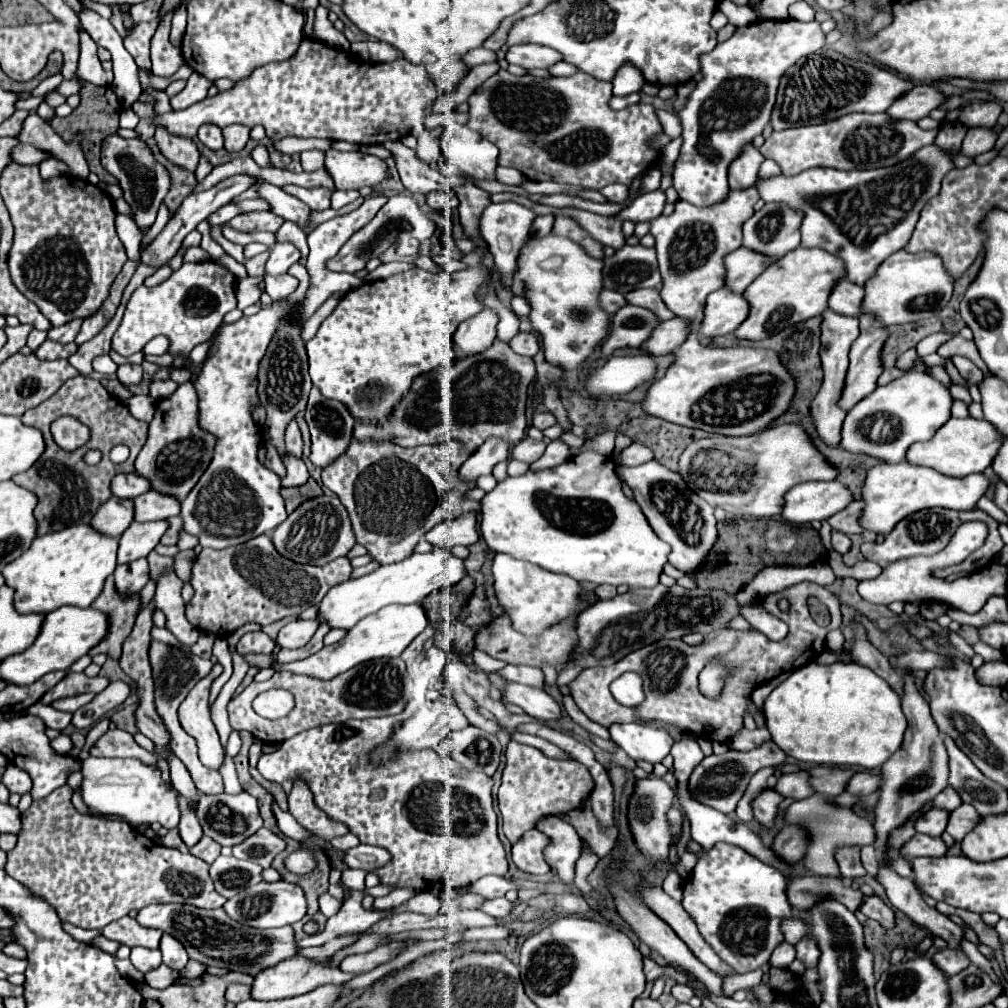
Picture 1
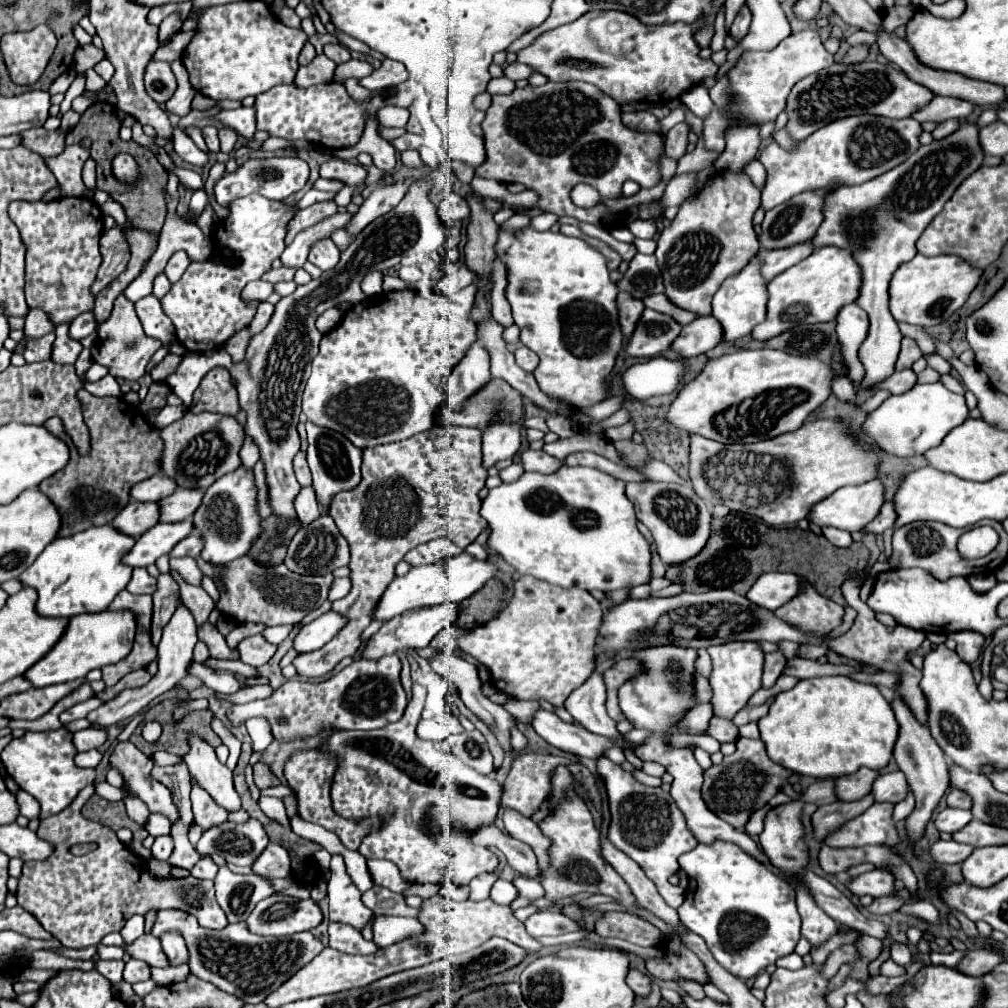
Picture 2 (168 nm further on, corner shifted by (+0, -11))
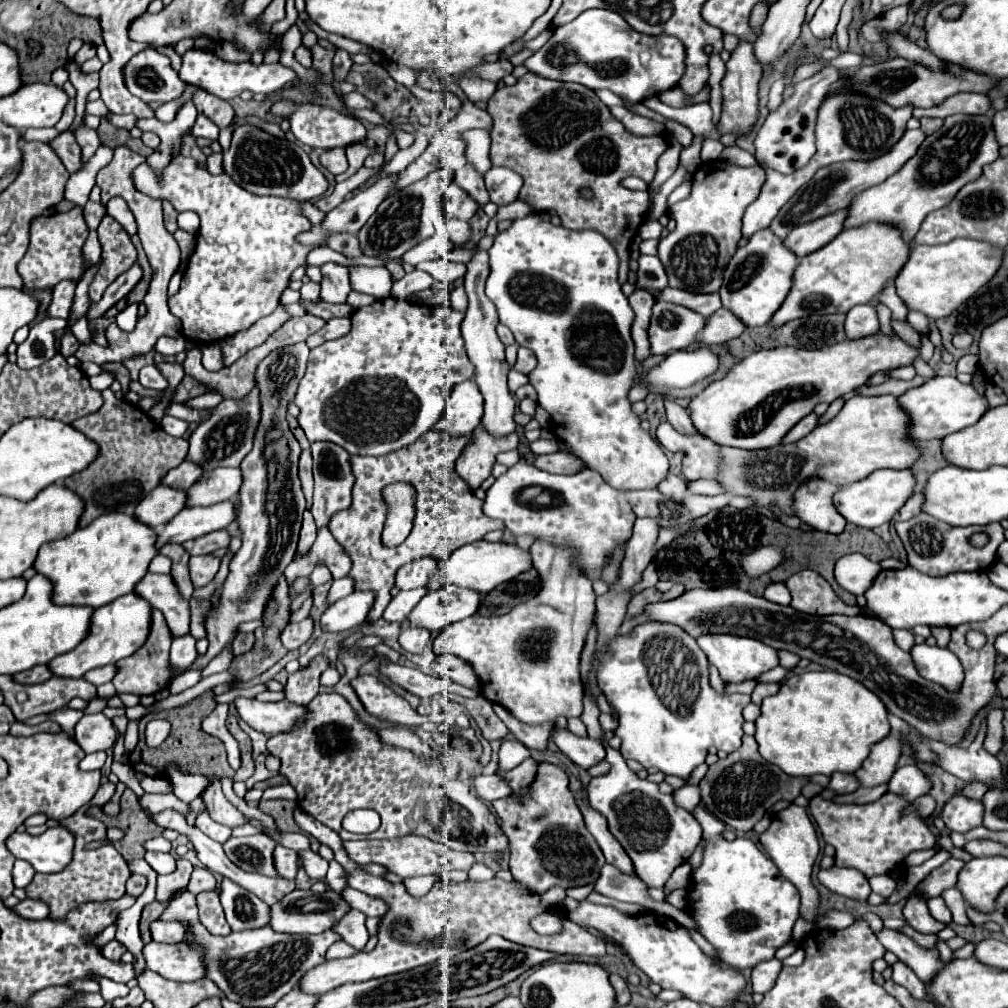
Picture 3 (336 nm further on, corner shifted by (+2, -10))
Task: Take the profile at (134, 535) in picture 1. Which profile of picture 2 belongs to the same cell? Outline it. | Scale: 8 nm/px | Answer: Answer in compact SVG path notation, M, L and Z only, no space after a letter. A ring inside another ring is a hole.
M159 522L153 530L147 530L133 550L125 556L125 564L137 568L137 566L149 566L155 564L159 556L165 556L173 550L177 542L187 538L193 532L193 522Z

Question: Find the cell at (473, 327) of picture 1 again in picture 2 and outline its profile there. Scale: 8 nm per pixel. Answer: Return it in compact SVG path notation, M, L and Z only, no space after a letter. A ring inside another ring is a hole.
M475 342L449 376L447 404L451 406L451 410L459 410L461 406L465 406L465 402L477 390L485 388L489 380L489 354L485 352L485 348L481 348L479 342Z

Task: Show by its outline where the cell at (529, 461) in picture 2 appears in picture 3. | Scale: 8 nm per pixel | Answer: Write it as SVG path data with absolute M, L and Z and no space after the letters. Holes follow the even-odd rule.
M561 451L551 455L537 455L533 459L533 465L547 473L561 473L561 475L571 475L571 473L577 473L577 469L585 467L585 463L579 461L575 455L561 453Z

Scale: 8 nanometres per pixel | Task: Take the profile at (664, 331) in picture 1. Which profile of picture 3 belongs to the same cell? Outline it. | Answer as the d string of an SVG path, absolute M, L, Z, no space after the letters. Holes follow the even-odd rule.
M721 307L717 313L713 313L707 319L697 341L703 345L723 345L739 337L743 331L745 331L745 325L741 325L741 321L737 321L737 317L731 311Z

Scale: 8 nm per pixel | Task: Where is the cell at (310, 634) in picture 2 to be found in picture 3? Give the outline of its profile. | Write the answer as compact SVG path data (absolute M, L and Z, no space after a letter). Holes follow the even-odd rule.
M351 593L333 603L321 615L321 629L325 633L341 633L365 623L367 609L371 609L371 593Z

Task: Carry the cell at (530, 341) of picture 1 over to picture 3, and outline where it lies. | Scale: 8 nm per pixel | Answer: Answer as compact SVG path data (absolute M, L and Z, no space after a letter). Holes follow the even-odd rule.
M519 347L519 351L517 351L517 361L515 361L513 369L519 371L519 373L529 375L529 373L535 369L535 365L537 365L537 359L535 359L535 355L531 353L531 349Z

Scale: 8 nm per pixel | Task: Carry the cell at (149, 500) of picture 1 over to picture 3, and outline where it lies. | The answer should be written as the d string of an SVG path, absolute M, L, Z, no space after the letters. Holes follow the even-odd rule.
M213 469L211 473L203 473L191 489L187 489L185 507L203 507L219 501L231 499L241 487L241 469Z

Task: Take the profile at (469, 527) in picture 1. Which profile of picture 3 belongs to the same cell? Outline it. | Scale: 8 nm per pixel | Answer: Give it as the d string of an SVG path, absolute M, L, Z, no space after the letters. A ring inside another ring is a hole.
M419 557L411 563L405 563L397 571L397 587L399 589L417 589L427 583L427 577L437 569L435 557Z

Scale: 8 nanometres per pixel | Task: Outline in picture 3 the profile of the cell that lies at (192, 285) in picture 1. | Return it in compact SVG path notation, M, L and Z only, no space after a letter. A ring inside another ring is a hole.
M177 157L163 171L161 181L157 181L155 173L147 167L147 163L139 165L133 173L135 187L155 199L169 199L177 211L195 211L201 217L201 229L197 233L195 251L189 257L187 269L181 279L181 289L169 297L169 311L181 319L181 333L187 341L195 345L207 345L221 341L229 335L249 329L257 319L273 313L279 307L279 295L289 285L289 275L293 269L305 263L305 255L309 253L295 241L297 233L307 231L311 227L309 219L301 211L299 201L283 199L283 197L263 197L245 191L235 185L227 175L209 175L199 163L191 157Z

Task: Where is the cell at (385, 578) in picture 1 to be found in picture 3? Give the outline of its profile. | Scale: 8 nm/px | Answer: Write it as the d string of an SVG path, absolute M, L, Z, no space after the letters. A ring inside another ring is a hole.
M477 541L463 545L451 553L451 557L433 571L429 577L425 589L427 591L439 591L441 587L453 583L463 589L473 589L477 593L489 593L503 581L509 581L511 577L517 577L519 573L527 571L531 567L531 557L527 551L521 551L517 545L505 545L505 543L487 543Z

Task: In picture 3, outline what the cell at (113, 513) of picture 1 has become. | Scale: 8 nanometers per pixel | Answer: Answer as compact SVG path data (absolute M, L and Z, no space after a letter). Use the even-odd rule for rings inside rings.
M165 485L155 487L137 507L135 507L135 519L151 529L165 525L175 517L185 505L185 491L171 489Z

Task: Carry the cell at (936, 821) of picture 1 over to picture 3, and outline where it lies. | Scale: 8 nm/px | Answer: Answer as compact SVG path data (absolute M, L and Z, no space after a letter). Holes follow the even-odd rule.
M951 797L941 813L943 823L949 831L969 831L973 827L979 827L983 821L983 805L981 801L971 801L965 797Z

